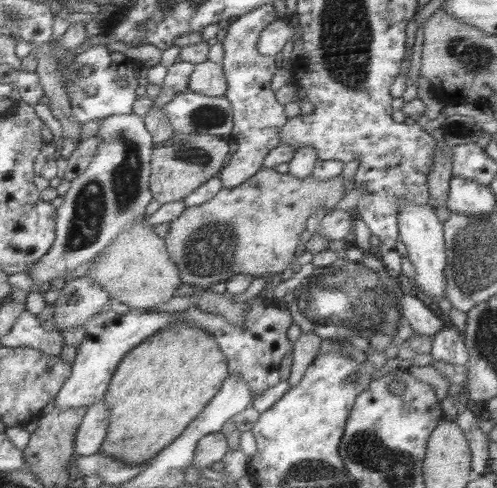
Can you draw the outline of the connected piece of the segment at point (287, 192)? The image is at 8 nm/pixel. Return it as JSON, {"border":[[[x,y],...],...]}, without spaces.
{"border":[[[261,168],[257,174],[235,188],[222,188],[215,198],[185,211],[171,222],[165,246],[172,262],[178,265],[180,280],[195,287],[210,287],[214,282],[227,281],[236,274],[251,274],[262,277],[266,272],[289,274],[291,261],[301,245],[301,233],[306,230],[308,218],[318,209],[334,210],[343,199],[344,177],[320,181],[308,176],[294,178],[289,173],[281,174],[276,169]]]}

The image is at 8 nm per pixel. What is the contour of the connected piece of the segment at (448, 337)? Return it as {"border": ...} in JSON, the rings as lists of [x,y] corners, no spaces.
{"border":[[[451,325],[436,332],[431,344],[431,355],[434,359],[444,360],[462,369],[470,360],[468,349],[464,344],[463,335]]]}

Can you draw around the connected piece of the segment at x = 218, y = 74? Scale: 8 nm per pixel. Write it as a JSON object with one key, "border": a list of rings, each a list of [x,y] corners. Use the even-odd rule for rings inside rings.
{"border":[[[209,60],[195,64],[194,72],[189,80],[189,90],[204,96],[225,96],[227,78],[222,62]]]}

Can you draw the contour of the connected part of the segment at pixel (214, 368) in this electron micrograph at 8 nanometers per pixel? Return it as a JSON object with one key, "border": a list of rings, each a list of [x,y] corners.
{"border":[[[183,323],[158,330],[132,348],[116,368],[104,398],[110,423],[101,453],[126,465],[150,462],[188,428],[228,375],[228,360],[210,332]]]}

